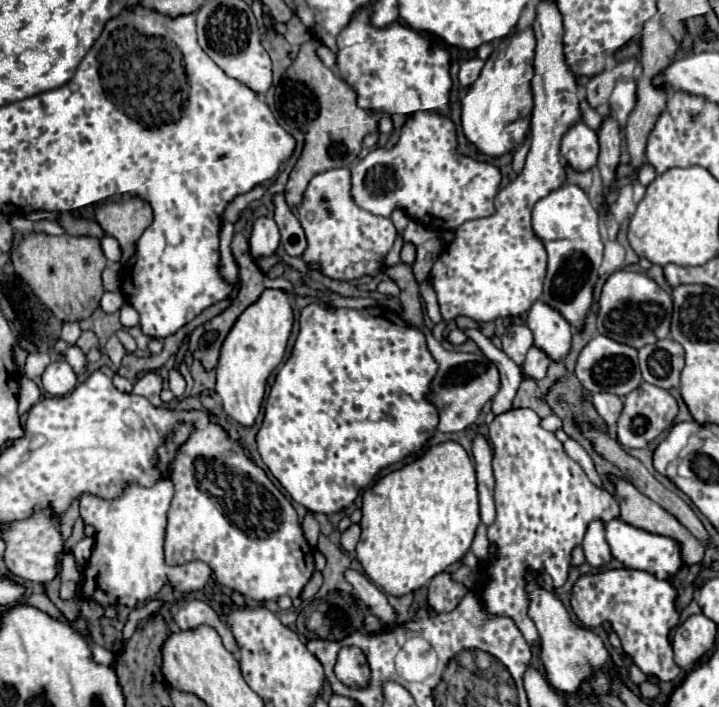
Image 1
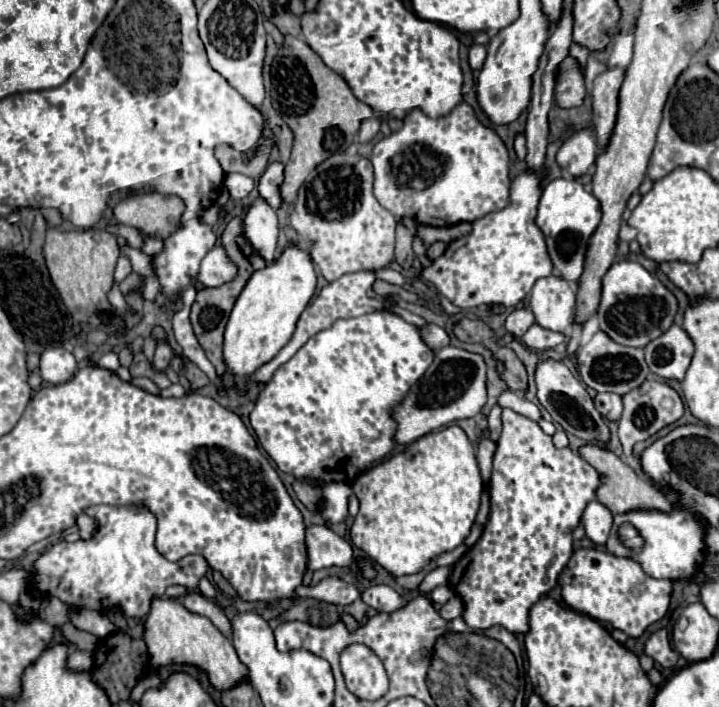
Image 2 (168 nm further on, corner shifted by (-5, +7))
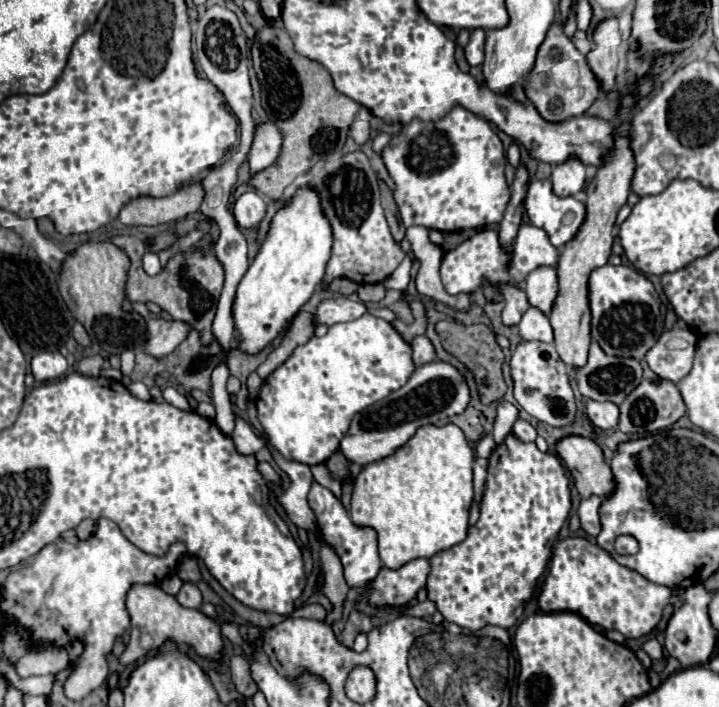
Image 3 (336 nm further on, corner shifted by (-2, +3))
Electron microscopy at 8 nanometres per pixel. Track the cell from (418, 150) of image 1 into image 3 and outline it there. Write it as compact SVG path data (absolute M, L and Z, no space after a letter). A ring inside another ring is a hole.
M453 108L445 118L437 122L411 120L403 126L399 134L395 134L389 146L383 150L383 160L393 178L397 190L393 192L395 202L401 212L403 224L409 226L425 226L439 232L459 232L459 230L477 230L489 224L501 222L507 202L511 198L509 186L505 182L505 150L499 136L493 132L491 124L475 114Z

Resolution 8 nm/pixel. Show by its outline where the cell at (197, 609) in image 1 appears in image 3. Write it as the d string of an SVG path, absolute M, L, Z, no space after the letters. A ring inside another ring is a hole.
M183 582L181 590L177 592L175 598L185 608L201 608L201 592L199 592L199 588L193 582Z

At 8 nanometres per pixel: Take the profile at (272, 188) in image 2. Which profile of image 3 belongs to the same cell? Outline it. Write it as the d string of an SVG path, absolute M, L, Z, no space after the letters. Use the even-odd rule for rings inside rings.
M261 122L255 126L253 144L249 150L249 168L251 174L271 166L281 152L281 132L273 122Z

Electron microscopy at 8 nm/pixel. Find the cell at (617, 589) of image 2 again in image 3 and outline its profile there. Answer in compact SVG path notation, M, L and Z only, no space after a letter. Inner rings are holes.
M573 536L557 542L537 602L543 612L575 612L603 630L619 630L625 638L641 638L657 626L663 608L675 602L675 594L671 588L653 584L635 570L621 566L587 538Z

